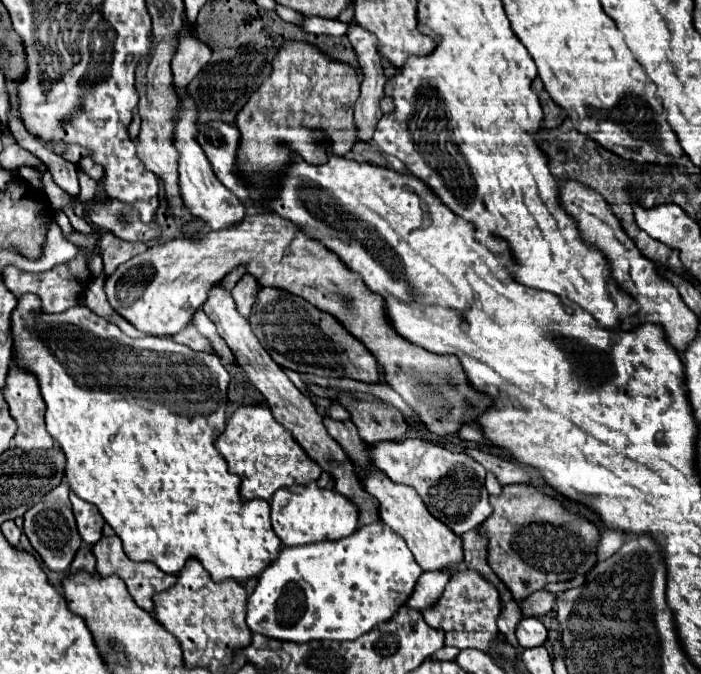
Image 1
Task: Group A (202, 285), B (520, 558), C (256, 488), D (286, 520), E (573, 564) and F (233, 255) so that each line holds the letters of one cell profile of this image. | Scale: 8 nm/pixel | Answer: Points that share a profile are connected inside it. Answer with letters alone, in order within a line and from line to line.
A F
B E
C
D

